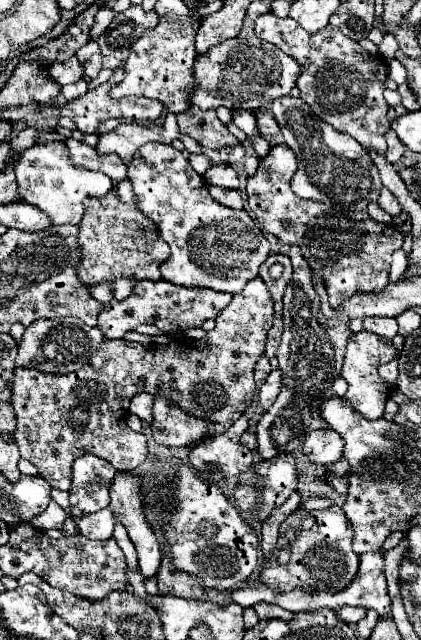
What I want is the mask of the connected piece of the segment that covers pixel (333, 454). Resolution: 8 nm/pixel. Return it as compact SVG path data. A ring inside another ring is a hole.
M323 428L323 430L313 430L305 436L303 452L313 462L329 466L343 456L343 446L345 446L345 440L335 430Z

